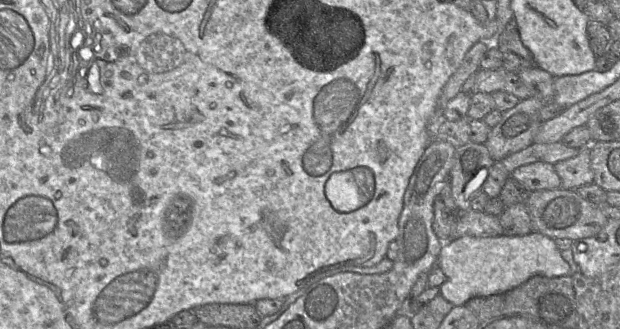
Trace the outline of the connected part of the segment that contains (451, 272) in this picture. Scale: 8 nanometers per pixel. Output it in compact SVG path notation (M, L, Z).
M537 231L520 236L454 238L443 242L437 265L445 274L440 295L454 306L463 306L472 298L506 293L536 275L553 278L570 274L554 239Z

